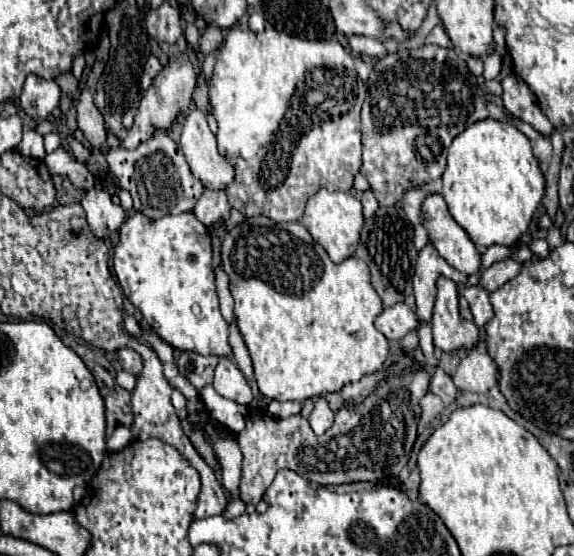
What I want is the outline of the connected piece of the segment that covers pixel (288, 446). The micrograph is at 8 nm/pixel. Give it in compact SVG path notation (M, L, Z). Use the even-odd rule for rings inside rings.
M409 369L399 377L391 377L377 387L361 405L339 409L335 423L323 435L315 435L309 421L301 415L275 419L271 415L251 415L245 429L237 435L243 453L243 473L239 497L245 505L257 505L281 469L291 469L303 479L319 485L341 485L355 481L377 483L389 475L399 475L407 465L411 447L417 437L415 409L429 385L425 369ZM405 421L409 439L405 437Z

